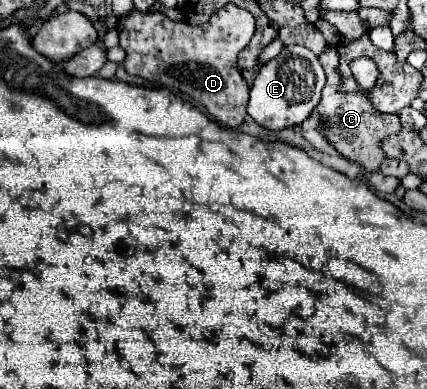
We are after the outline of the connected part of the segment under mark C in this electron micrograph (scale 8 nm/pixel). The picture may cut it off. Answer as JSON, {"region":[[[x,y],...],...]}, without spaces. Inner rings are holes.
{"region":[[[328,48],[319,55],[319,60],[320,64],[324,66],[324,72],[326,72],[326,86],[322,90],[322,100],[316,106],[316,114],[320,114],[320,118],[326,122],[326,126],[320,128],[322,134],[326,136],[326,140],[330,144],[336,146],[336,150],[344,158],[362,164],[368,172],[376,172],[380,162],[386,158],[386,154],[380,150],[380,140],[384,140],[384,138],[388,138],[388,136],[402,130],[398,114],[380,114],[368,102],[368,98],[362,96],[362,94],[342,94],[342,92],[338,92],[340,72],[336,72],[338,54],[335,48]]]}

